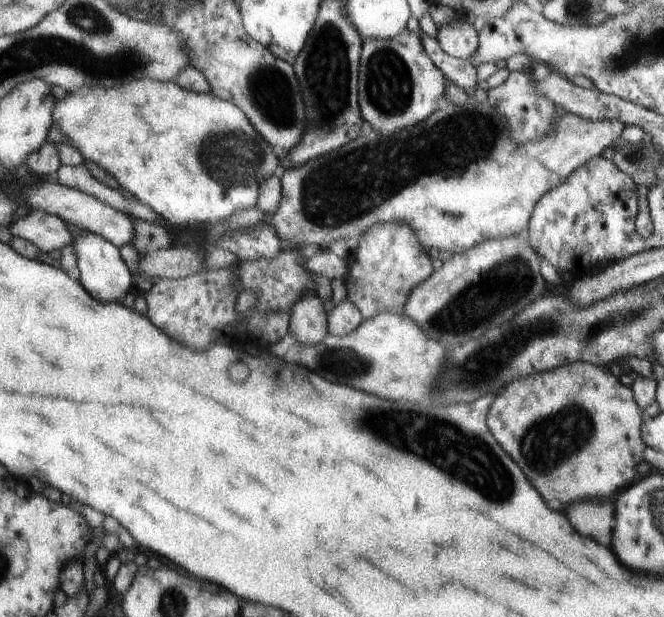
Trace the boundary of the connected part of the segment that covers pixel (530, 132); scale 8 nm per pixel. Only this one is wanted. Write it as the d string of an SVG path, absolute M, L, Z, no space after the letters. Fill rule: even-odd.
M527 71L510 72L510 76L504 84L488 90L486 102L490 104L490 108L504 114L506 124L510 128L510 136L516 144L526 144L526 142L534 142L534 140L544 138L554 128L554 118L556 118L558 110L561 110L554 102L550 102L544 94L538 92L538 88L532 80L532 73Z

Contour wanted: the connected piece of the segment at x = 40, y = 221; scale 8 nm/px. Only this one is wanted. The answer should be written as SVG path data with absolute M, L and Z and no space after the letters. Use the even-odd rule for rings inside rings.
M34 210L9 226L11 234L36 246L42 253L51 253L70 245L73 227L54 214Z

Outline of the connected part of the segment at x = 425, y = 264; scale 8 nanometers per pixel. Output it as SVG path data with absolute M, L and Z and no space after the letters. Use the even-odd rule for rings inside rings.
M382 222L370 226L357 240L358 248L354 256L346 260L348 273L343 278L348 302L358 308L363 320L375 318L384 312L403 314L410 292L435 272L428 250L406 222Z

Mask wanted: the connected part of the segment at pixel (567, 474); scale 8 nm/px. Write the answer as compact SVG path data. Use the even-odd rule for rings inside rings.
M572 362L572 364L563 365L554 370L548 370L547 372L538 372L530 374L530 376L522 376L522 378L514 378L510 380L502 390L494 397L494 402L490 404L488 410L487 426L490 433L496 442L502 446L502 449L520 466L524 475L532 482L532 486L536 486L538 494L542 494L542 498L548 502L548 500L554 500L558 498L560 502L564 504L570 504L572 500L590 501L597 500L600 496L606 498L616 496L624 488L628 488L634 480L634 470L640 470L642 468L643 459L642 452L647 448L642 443L642 424L645 419L645 413L638 406L638 402L634 400L634 392L626 386L624 386L619 378L616 378L610 371L610 367L595 366L590 362Z

